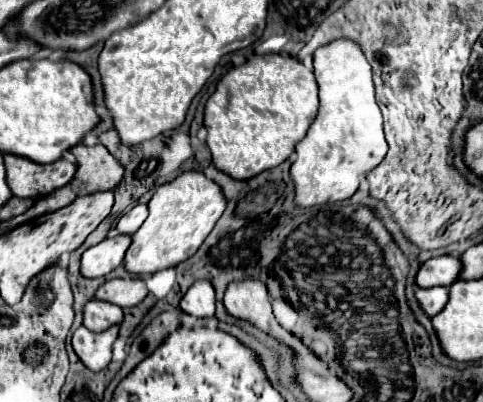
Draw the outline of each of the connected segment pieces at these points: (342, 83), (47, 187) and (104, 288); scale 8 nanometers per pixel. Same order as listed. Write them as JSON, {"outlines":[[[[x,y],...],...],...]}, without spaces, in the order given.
{"outlines":[[[[349,39],[327,43],[317,49],[313,65],[313,75],[319,87],[319,113],[305,139],[297,143],[289,171],[295,185],[297,207],[315,207],[349,199],[359,189],[361,177],[369,175],[387,153],[371,65],[359,45]]],[[[3,153],[7,167],[7,183],[15,197],[43,197],[67,185],[77,167],[73,161],[57,159],[51,165],[39,165],[31,159],[23,159],[19,155]]],[[[133,277],[133,279],[111,279],[103,283],[93,295],[93,299],[109,301],[113,305],[119,305],[121,309],[127,309],[127,307],[139,305],[145,299],[145,295],[147,295],[147,289],[143,279]]]]}

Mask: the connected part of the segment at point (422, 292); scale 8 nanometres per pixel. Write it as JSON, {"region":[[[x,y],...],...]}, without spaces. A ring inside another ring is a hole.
{"region":[[[433,287],[433,289],[417,289],[415,291],[415,299],[419,303],[419,307],[425,311],[427,317],[435,317],[437,313],[441,313],[441,309],[447,303],[447,295],[449,291],[445,287]]]}

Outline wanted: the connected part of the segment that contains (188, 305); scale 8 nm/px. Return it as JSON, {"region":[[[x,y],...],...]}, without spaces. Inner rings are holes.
{"region":[[[195,281],[181,299],[181,311],[205,319],[215,313],[215,291],[209,281]]]}

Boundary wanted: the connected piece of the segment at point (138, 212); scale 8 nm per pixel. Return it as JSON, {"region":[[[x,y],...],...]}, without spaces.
{"region":[[[135,205],[129,213],[125,213],[119,221],[117,221],[117,225],[115,225],[115,231],[117,233],[121,233],[121,235],[133,235],[139,227],[141,227],[141,223],[145,221],[145,217],[147,217],[147,205]]]}

